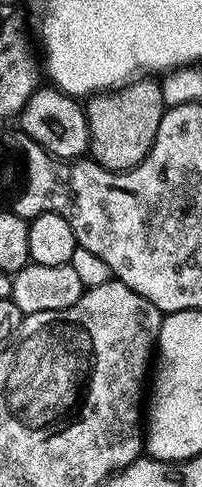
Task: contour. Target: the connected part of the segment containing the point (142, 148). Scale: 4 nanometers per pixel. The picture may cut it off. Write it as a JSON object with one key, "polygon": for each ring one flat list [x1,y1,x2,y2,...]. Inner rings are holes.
{"polygon":[[137,78,123,88,91,97,84,108,88,119,88,152,91,159,111,172,128,172,136,168,154,146,165,111,162,90,152,78]]}

